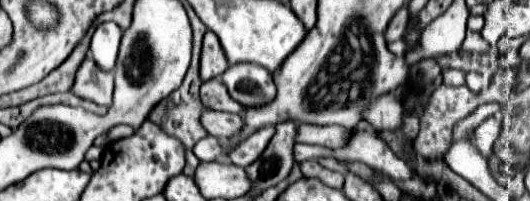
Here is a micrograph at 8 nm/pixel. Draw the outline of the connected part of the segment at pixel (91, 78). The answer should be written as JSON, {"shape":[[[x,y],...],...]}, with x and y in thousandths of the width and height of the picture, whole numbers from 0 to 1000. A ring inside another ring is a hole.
{"shape":[[[162,264],[162,284],[155,294],[143,373],[140,373],[140,423],[136,423],[136,463],[158,493],[170,493],[185,522],[208,532],[211,522],[211,373],[204,373],[204,353],[189,353],[189,333],[181,333],[181,313],[174,313],[174,284]]]}

